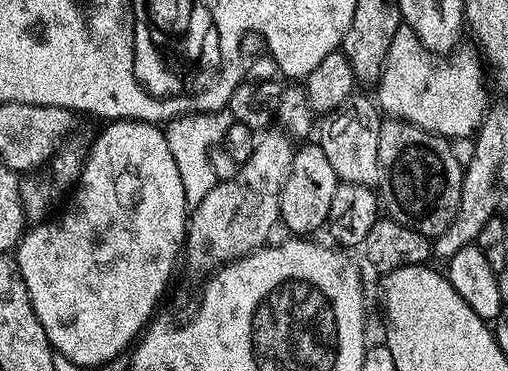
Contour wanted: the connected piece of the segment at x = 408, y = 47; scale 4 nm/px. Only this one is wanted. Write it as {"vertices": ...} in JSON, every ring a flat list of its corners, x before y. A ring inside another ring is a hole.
{"vertices":[[404,26,397,28,385,54,381,79,375,84,378,109,386,117,413,124,438,138,472,137,485,119,490,103,489,92,485,89,487,72,482,57,476,51,461,51,454,51,448,58,442,58,426,50,411,29]]}

